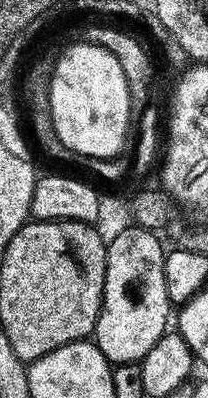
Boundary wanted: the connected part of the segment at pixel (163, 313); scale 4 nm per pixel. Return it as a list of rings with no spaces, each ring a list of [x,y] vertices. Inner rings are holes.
[[[135,227],[121,232],[106,246],[102,310],[92,337],[99,351],[111,363],[141,362],[167,332],[166,320],[172,312],[164,275],[167,250],[162,249],[158,237],[161,236],[155,230]]]

